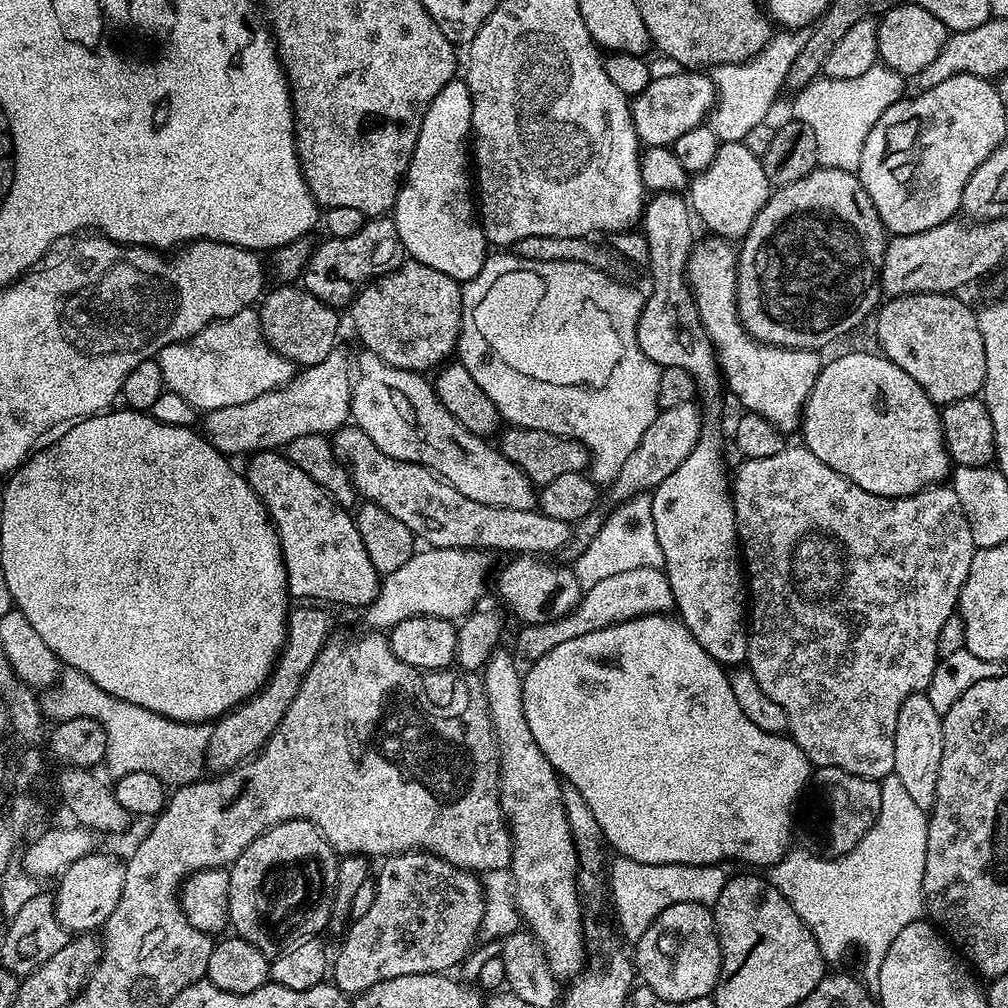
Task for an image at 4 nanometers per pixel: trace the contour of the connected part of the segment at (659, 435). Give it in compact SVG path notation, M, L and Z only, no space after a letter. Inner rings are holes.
M682 402L682 406L659 409L654 422L650 422L650 430L642 434L642 442L638 442L634 454L626 458L622 470L612 481L610 491L621 496L621 501L627 502L634 496L651 493L653 488L670 478L670 474L674 474L674 470L678 470L678 466L686 462L690 450L694 450L694 442L698 442L702 434L705 417L700 416L700 412L702 413L701 405L696 402Z

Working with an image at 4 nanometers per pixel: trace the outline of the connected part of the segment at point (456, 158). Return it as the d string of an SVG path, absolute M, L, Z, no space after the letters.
M453 78L438 98L430 102L418 130L418 142L410 158L408 173L396 195L394 219L398 238L411 259L442 270L461 282L472 280L490 255L490 245L480 224L474 199L474 176L470 171L472 99L467 83Z

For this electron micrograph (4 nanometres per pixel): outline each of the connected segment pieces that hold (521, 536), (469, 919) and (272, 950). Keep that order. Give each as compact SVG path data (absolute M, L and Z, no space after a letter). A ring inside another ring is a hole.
M345 426L339 428L331 437L332 449L342 466L350 474L352 485L357 493L367 503L382 506L386 514L394 514L398 522L404 523L413 536L419 538L430 548L474 548L489 550L488 548L501 548L508 554L544 554L540 552L557 552L566 547L572 540L573 525L562 522L558 518L550 518L544 512L531 508L530 510L506 510L502 506L482 506L482 502L474 502L466 498L466 494L458 494L454 486L450 486L440 479L429 468L420 464L402 462L398 458L390 458L390 454L382 454L370 438L358 427Z
M400 852L383 861L380 873L375 873L376 893L366 914L355 917L343 933L344 941L334 952L330 964L330 980L341 992L355 994L378 982L402 978L404 974L451 973L455 964L468 956L472 943L481 935L485 910L481 877L465 868L454 866L429 852Z
M291 820L266 830L230 865L231 931L269 958L300 940L319 937L332 918L337 863L337 853L310 822Z

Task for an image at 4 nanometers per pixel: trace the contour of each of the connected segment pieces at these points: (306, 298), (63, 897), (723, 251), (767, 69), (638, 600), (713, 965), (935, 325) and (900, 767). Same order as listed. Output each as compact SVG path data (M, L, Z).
M303 286L280 287L284 288L276 288L273 292L271 289L259 301L262 334L268 345L278 354L282 354L282 358L286 358L294 366L309 368L337 351L336 335L340 332L337 309L314 298L314 294L307 292Z
M99 850L78 858L78 862L74 862L58 877L60 885L54 891L57 922L70 934L92 934L103 929L122 895L122 884L126 879L124 867L123 859L119 860L118 857Z
M711 234L695 245L692 257L688 260L686 273L687 283L692 289L692 297L696 299L698 314L702 318L702 326L714 346L720 361L723 383L736 395L744 412L753 412L766 422L774 422L778 430L785 434L799 429L804 414L804 403L810 398L810 390L814 390L814 382L822 367L821 353L811 348L779 348L773 344L759 344L750 333L744 330L744 324L736 315L736 261L738 252L729 241Z
M809 29L777 31L754 58L741 64L719 64L711 69L710 75L716 87L716 105L706 124L716 135L717 141L726 144L743 142L754 126L769 119L768 111L775 106L780 91L785 91L788 80L786 70L794 66L794 58L798 58L799 51L806 46L809 34Z
M639 568L638 570L628 570L623 574L616 574L611 578L602 578L602 582L594 582L594 586L587 589L581 595L578 606L574 606L574 610L570 610L570 614L566 614L557 620L551 620L545 624L529 624L521 627L520 633L516 636L515 651L521 657L525 656L525 661L531 662L542 658L542 654L550 654L550 650L554 650L554 646L562 646L562 642L570 642L570 638L582 638L582 634L590 634L594 630L602 630L614 626L618 622L626 622L633 620L639 616L658 616L668 614L673 611L672 603L672 587L668 581L668 576L659 568Z
M678 902L662 910L646 934L635 941L634 948L635 971L658 998L666 998L666 1002L690 1002L690 998L715 993L720 977L720 937L716 935L713 913L705 905Z
M919 292L913 296L894 296L887 301L889 304L881 303L874 316L874 321L876 320L876 340L880 343L879 351L890 362L894 362L894 366L902 366L902 370L906 370L906 374L910 374L910 378L914 378L914 382L918 382L918 386L922 386L922 390L926 390L926 394L938 406L953 404L962 398L977 395L983 389L984 379L986 378L986 346L982 346L982 330L978 330L976 312L973 309L968 309L959 300L960 298L959 295L946 292Z
M926 694L906 698L898 710L898 726L894 730L894 775L906 786L914 802L925 810L931 809L938 790L938 766L942 766L942 713L930 706Z

